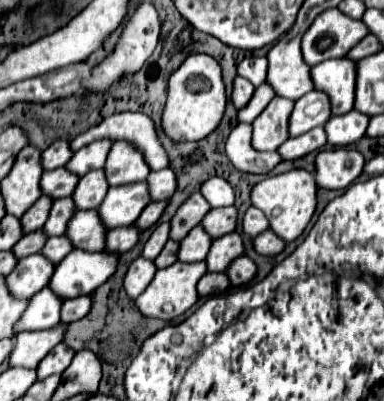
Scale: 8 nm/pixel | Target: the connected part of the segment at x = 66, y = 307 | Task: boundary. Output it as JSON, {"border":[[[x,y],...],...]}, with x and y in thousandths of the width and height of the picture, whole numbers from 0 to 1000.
{"border":[[[227,736],[195,741],[195,746],[169,746],[164,766],[159,766],[159,805],[190,805],[201,796],[211,796],[237,766],[237,751]]]}

